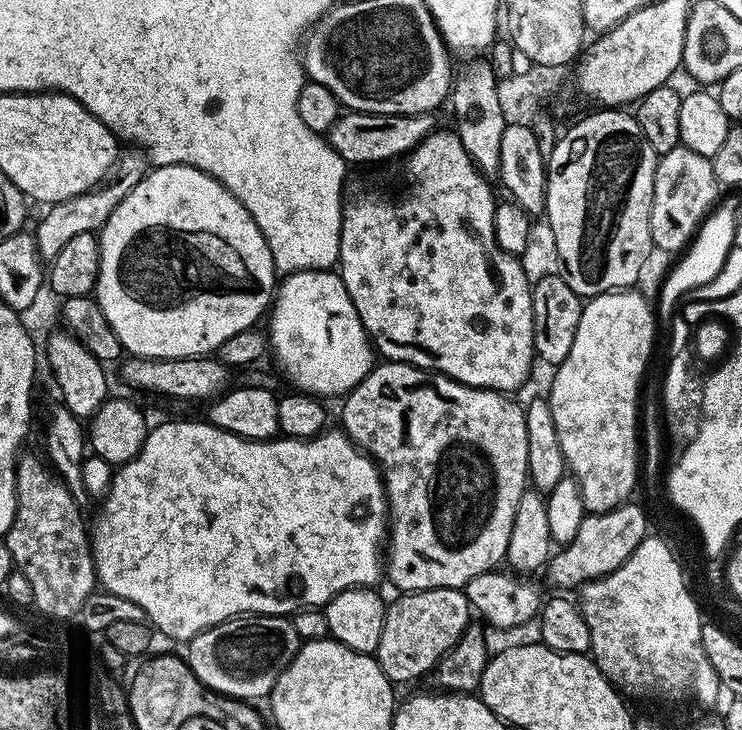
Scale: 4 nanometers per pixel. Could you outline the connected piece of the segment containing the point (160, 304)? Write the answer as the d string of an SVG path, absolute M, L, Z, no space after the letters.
M175 164L174 166L156 166L151 169L118 202L114 214L104 224L98 233L100 241L100 265L98 266L98 278L94 295L98 306L102 306L102 314L106 314L106 322L110 322L110 330L118 334L118 342L125 353L132 356L145 356L146 358L190 358L191 356L207 356L215 353L226 342L226 338L231 338L238 334L238 330L246 330L257 323L260 315L269 311L270 305L274 300L274 293L278 288L278 273L272 255L270 246L266 246L266 238L262 230L250 218L246 206L226 190L210 174L198 170L194 166L185 164Z

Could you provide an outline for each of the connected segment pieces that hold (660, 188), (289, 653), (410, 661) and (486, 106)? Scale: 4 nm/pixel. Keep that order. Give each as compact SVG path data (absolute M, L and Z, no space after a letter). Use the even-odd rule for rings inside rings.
M683 146L659 157L656 161L654 194L650 210L650 234L653 245L664 252L679 253L687 249L704 217L717 203L716 188L718 189L716 172L712 169L709 157L694 154Z
M245 614L210 626L187 641L186 659L192 673L208 688L223 696L256 702L259 696L267 697L271 693L282 670L286 670L294 654L298 654L301 643L288 616Z
M431 588L421 592L406 592L397 595L397 600L387 605L384 610L382 622L382 638L378 638L378 646L374 653L380 668L388 676L389 680L416 680L419 676L426 677L433 671L436 665L456 643L460 636L467 630L470 617L470 605L467 596L458 588Z
M472 58L464 69L455 73L450 93L450 105L456 115L454 131L459 136L462 146L466 146L466 154L485 176L492 178L500 171L500 155L502 154L502 134L504 120L501 103L498 102L498 84L487 59Z

